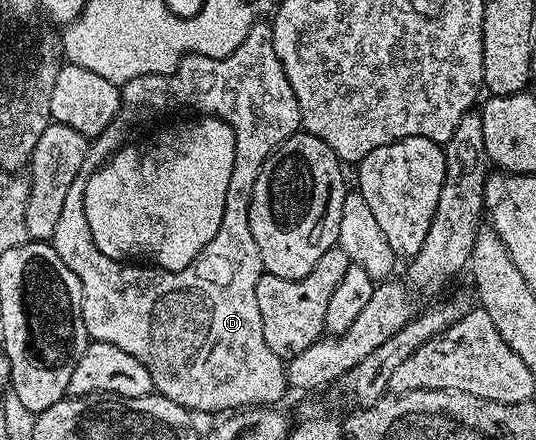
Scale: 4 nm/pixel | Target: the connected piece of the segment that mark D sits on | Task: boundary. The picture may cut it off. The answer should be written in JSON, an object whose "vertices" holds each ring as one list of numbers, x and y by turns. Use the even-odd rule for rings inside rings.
{"vertices":[[254,21,247,40,231,56,208,58,187,54,173,73,135,76,135,80,124,82,120,91,122,123,137,122,176,106,186,106,197,110,193,112,198,115,221,118,233,129,237,150,231,180,227,183,227,197,223,200,219,232,211,236,211,244,187,268,158,270,135,264,135,286,139,282,139,290,125,286,125,274,121,270,126,263,103,256,95,248,85,215,86,176,94,174,123,145,122,123,115,121,92,139,81,173,75,176,71,188,67,188,67,200,63,200,63,209,59,211,51,245,59,260,79,276,83,324,92,341,115,344,115,348,131,352,135,360,152,370,160,381,161,378,165,381,159,392,185,410,193,412,214,406,225,410,221,412,236,412,242,409,243,402,233,394,245,394,248,390,261,394,264,390,281,390,287,386,286,363,263,340,263,316,259,316,259,300,255,296,263,267,259,244,251,236,251,196,257,175,251,172,246,179,243,176,245,158,254,158,257,164,264,162,277,151,279,144,302,129,295,92,291,92,283,64,275,56,272,25,268,21],[143,301,149,310,145,322,141,322],[160,312,161,330,165,334,149,334]]}

